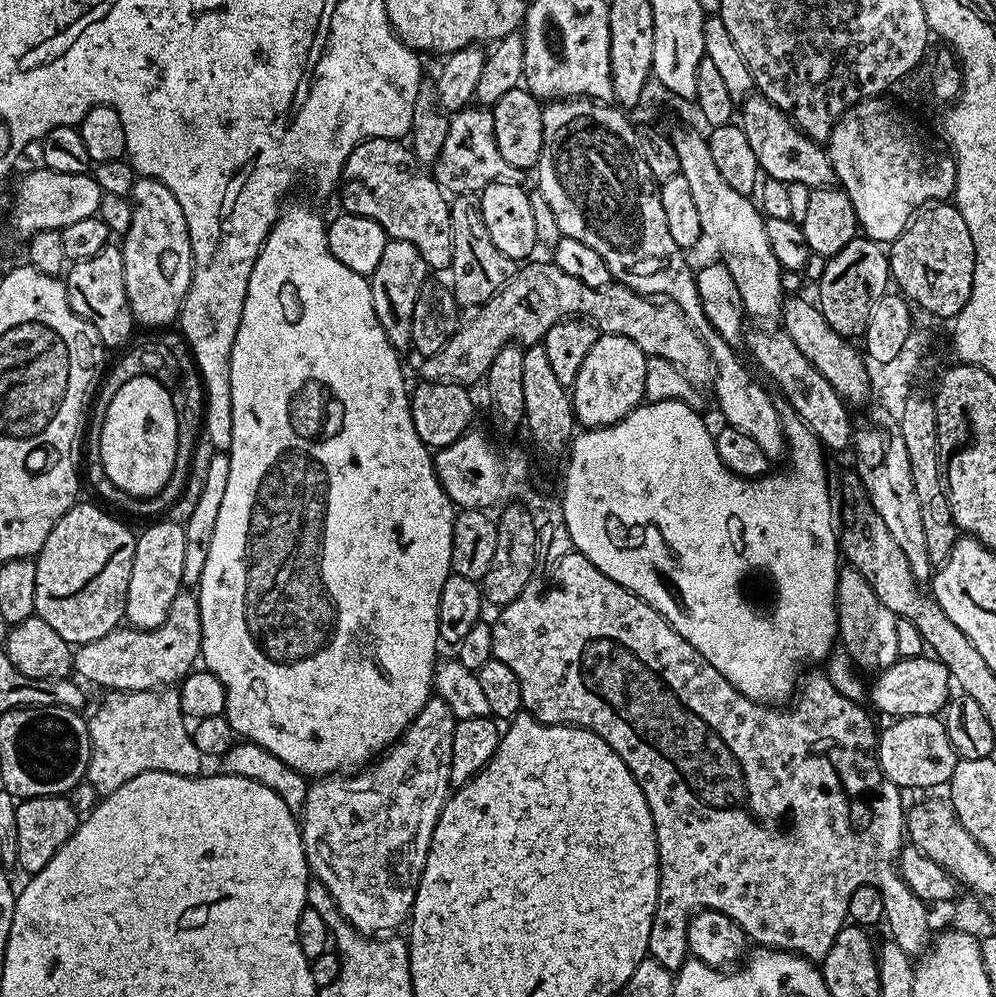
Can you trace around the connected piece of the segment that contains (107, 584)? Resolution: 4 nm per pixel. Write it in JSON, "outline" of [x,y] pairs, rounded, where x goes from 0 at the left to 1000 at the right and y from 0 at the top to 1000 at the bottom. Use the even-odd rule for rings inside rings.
{"outline":[[[73,506],[50,532],[50,540],[46,540],[46,548],[34,559],[36,575],[34,576],[34,608],[35,617],[51,628],[58,640],[62,640],[69,648],[89,646],[114,631],[121,629],[127,612],[127,592],[131,588],[131,568],[135,564],[135,548],[137,538],[120,522],[115,522],[108,514],[99,510],[101,507]]]}

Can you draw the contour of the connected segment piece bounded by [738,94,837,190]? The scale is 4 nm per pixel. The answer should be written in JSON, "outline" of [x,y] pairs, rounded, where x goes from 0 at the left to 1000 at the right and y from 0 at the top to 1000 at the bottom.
{"outline":[[[762,94],[750,96],[742,105],[741,123],[747,129],[749,139],[757,149],[757,158],[761,158],[761,166],[770,180],[790,182],[793,179],[794,184],[808,185],[813,191],[830,189],[840,180],[828,145],[814,140],[769,97]]]}

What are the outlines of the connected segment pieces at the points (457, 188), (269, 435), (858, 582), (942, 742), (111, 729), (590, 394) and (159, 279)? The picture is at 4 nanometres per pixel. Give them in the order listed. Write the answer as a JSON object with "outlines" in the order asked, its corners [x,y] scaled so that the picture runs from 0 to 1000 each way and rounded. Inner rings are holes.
{"outlines":[[[[486,106],[463,108],[451,119],[448,143],[444,145],[432,172],[447,194],[460,197],[469,193],[481,195],[496,183],[517,182],[520,177],[520,170],[512,166],[512,162],[508,162],[508,158],[504,158],[500,151],[500,142],[496,138],[496,118]]],[[[293,205],[284,210],[277,219],[273,234],[267,239],[259,259],[255,263],[255,271],[251,271],[251,287],[247,291],[247,303],[243,307],[243,319],[239,327],[239,335],[235,339],[235,347],[231,355],[231,403],[233,404],[233,447],[229,453],[231,459],[231,479],[227,483],[227,496],[223,498],[223,512],[219,512],[219,524],[215,528],[215,540],[211,540],[211,556],[207,556],[207,568],[201,577],[199,601],[201,603],[201,623],[203,624],[203,644],[201,657],[203,666],[208,673],[225,686],[227,692],[227,708],[225,718],[229,722],[238,739],[271,752],[277,760],[283,760],[287,768],[299,772],[306,780],[324,780],[348,775],[350,772],[361,772],[374,760],[394,749],[405,738],[412,724],[428,708],[428,704],[436,694],[436,679],[440,659],[438,646],[443,645],[440,632],[440,600],[444,596],[444,588],[454,574],[454,533],[459,511],[448,491],[438,478],[438,467],[435,454],[430,446],[420,439],[420,431],[416,431],[414,422],[414,407],[412,404],[411,386],[406,386],[406,373],[402,370],[400,351],[388,339],[388,331],[380,323],[380,315],[376,315],[376,299],[370,278],[355,275],[351,267],[343,267],[339,259],[331,255],[329,246],[329,231],[327,221],[324,221],[313,209],[305,205]]],[[[851,568],[839,579],[839,625],[841,642],[851,661],[860,671],[880,670],[887,672],[905,661],[902,656],[902,619],[891,608],[882,604],[882,596],[861,576],[861,572]],[[847,645],[847,646],[846,646]]],[[[943,717],[938,718],[905,718],[897,721],[889,734],[883,735],[880,744],[880,762],[884,766],[886,776],[894,784],[898,784],[905,792],[912,790],[940,790],[951,787],[958,776],[958,768],[962,761],[958,748],[954,744],[954,736],[950,736],[950,728]]],[[[166,688],[138,694],[113,693],[109,698],[112,699],[90,718],[88,725],[92,756],[85,781],[87,787],[99,795],[99,799],[108,798],[141,775],[167,774],[180,778],[197,778],[204,773],[205,759],[193,742],[185,713],[181,710],[181,696],[176,689]]],[[[604,335],[592,349],[572,389],[575,416],[586,429],[618,425],[647,398],[650,356],[635,341],[622,336]]],[[[142,177],[133,189],[131,198],[133,218],[131,227],[122,234],[122,267],[127,275],[127,299],[131,303],[134,322],[141,325],[169,325],[178,320],[181,308],[185,306],[187,295],[193,286],[193,248],[191,235],[187,231],[187,219],[183,215],[183,207],[179,207],[179,199],[150,177]]]]}

